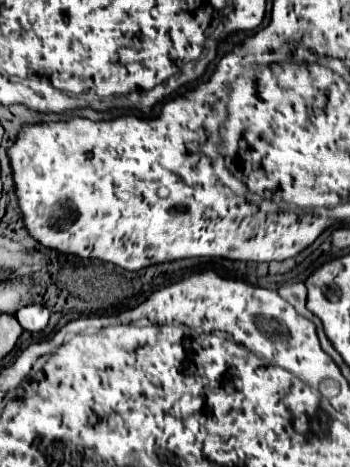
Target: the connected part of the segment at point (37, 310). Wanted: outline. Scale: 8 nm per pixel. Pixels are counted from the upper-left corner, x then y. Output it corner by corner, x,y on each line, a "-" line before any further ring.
26,305
22,307
18,313
16,313
16,319
20,321
20,325
26,329
26,331
42,331
46,325
48,325
48,309
44,305

